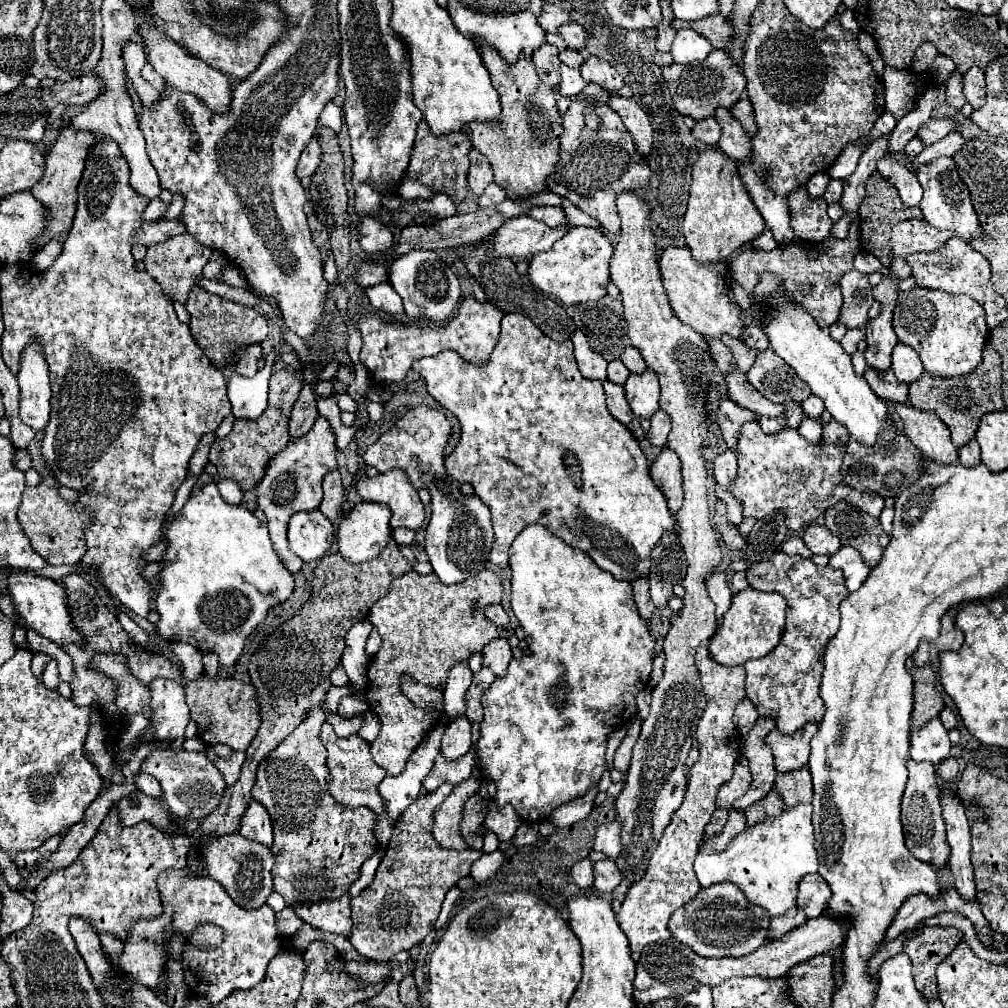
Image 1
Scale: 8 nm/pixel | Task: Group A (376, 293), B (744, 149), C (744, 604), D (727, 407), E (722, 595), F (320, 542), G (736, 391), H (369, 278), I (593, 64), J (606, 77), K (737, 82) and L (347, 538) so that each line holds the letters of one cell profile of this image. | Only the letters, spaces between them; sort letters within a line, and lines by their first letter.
A
B
C
D
E
F
G
H
I J
K
L

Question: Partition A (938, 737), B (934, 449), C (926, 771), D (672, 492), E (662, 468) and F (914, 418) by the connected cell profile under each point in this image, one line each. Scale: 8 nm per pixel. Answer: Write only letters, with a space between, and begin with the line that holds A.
A
B F
C
D E

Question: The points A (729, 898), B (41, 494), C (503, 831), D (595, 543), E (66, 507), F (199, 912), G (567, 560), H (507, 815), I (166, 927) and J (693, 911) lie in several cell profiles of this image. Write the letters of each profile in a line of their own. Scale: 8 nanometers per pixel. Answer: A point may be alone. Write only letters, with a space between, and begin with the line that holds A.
A J
B E
C H
D
F I
G

